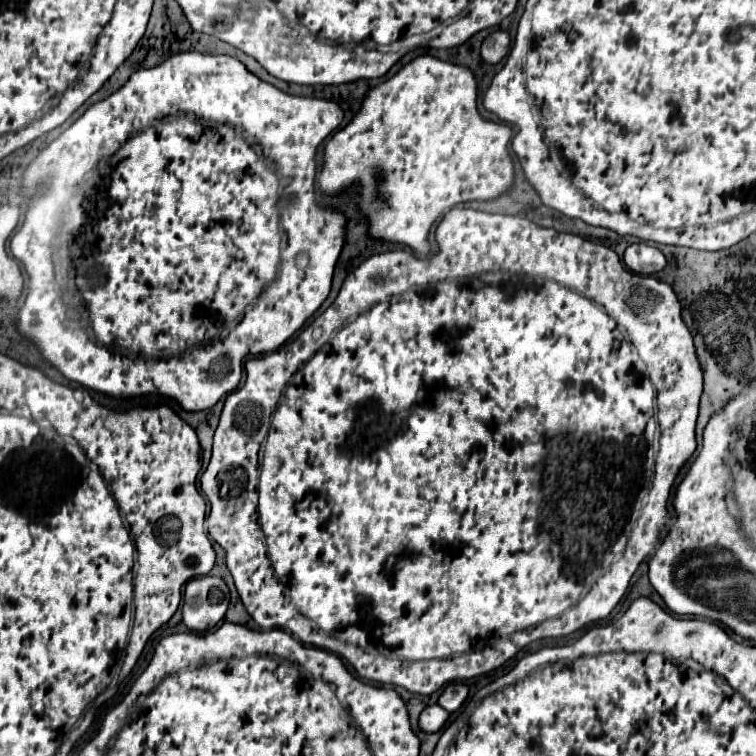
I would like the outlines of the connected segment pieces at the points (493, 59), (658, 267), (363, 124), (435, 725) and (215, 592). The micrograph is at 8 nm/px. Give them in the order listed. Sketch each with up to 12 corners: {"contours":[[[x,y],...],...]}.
{"contours":[[[494,31],[482,43],[482,59],[502,61],[510,49],[506,31]],[[634,243],[624,263],[634,273],[650,275],[666,267],[666,257],[652,245]],[[430,55],[372,87],[318,183],[428,255],[442,211],[506,193],[512,129]],[[430,705],[420,715],[426,733],[440,731],[448,713],[440,705]],[[196,577],[184,589],[190,631],[214,629],[228,609],[222,577]]]}

